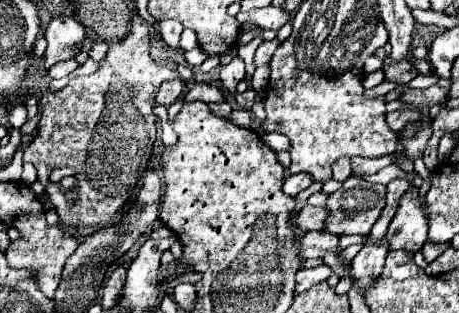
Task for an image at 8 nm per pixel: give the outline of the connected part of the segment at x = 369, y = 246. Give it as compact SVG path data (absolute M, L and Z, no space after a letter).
M381 238L379 242L367 240L359 254L351 262L353 276L357 278L357 284L361 292L365 292L369 286L375 284L375 278L385 266L385 256L387 256L387 238Z

